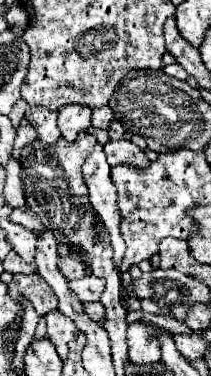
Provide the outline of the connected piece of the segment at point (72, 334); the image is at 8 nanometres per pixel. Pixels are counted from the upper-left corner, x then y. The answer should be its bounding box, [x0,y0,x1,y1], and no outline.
[45,310,79,360]

